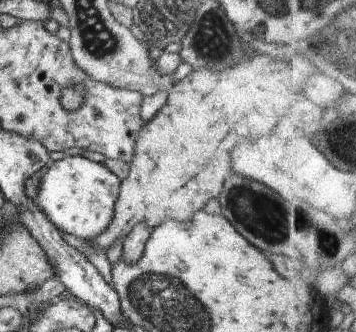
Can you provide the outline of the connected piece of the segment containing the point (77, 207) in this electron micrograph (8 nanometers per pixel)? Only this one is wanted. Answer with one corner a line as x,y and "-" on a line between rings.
65,155
48,164
34,203
58,231
90,241
108,227
119,187
120,180
104,164
83,156

